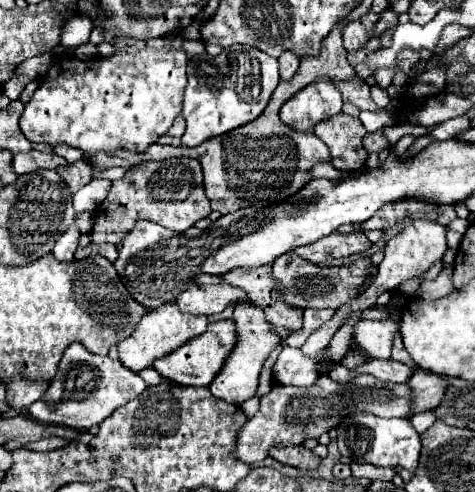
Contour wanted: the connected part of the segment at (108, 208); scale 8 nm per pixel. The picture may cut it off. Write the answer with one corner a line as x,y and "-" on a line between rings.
167,159
147,161
133,165
123,179
113,181
107,199
95,211
95,225
91,231
91,243
119,243
121,237
135,225
137,219
155,221
171,231
183,233
193,227
195,221
211,213
211,203
205,197
203,169
197,159

